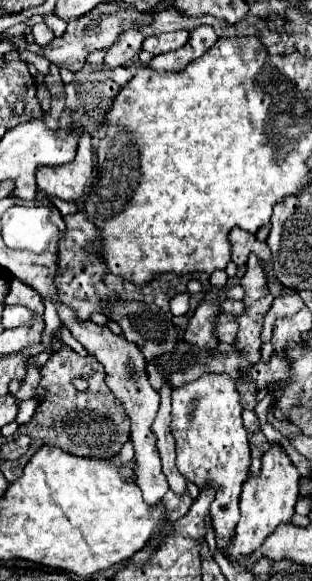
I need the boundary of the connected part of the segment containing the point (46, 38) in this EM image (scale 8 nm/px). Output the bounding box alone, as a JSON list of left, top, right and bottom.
[31,22,53,46]

